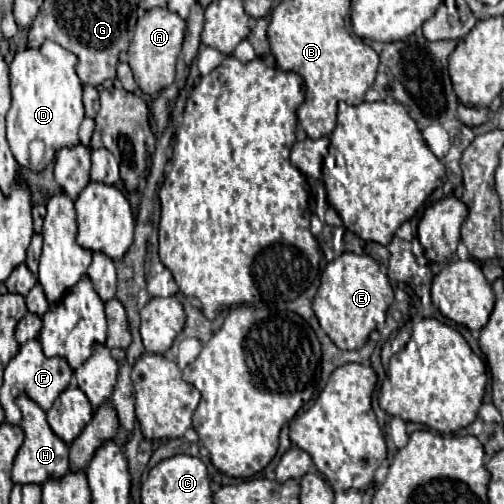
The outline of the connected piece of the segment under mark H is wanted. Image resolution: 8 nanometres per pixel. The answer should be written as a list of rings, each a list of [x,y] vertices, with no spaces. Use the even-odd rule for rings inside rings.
[[[24,392],[16,398],[16,404],[22,410],[22,430],[24,430],[24,444],[16,454],[14,466],[12,466],[12,480],[16,484],[28,484],[28,482],[36,482],[36,484],[44,484],[50,476],[64,476],[68,472],[68,444],[64,440],[60,440],[52,428],[46,422],[46,412],[34,404],[34,400],[30,400]]]

